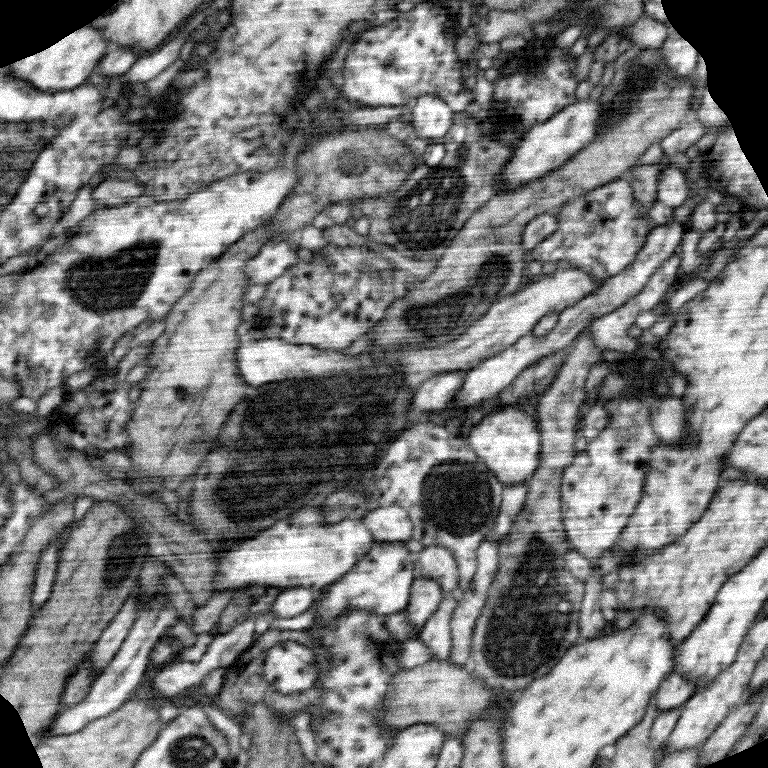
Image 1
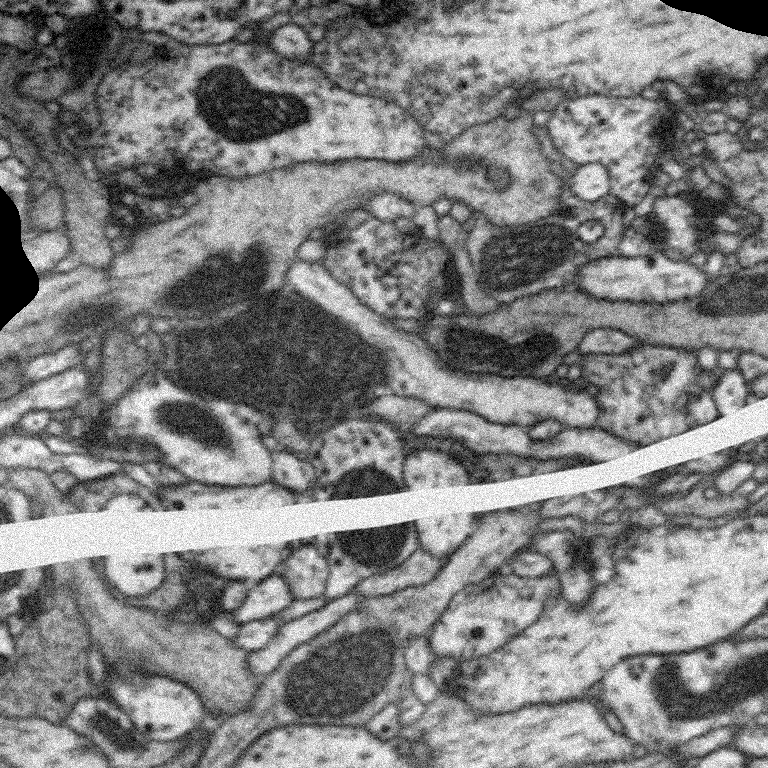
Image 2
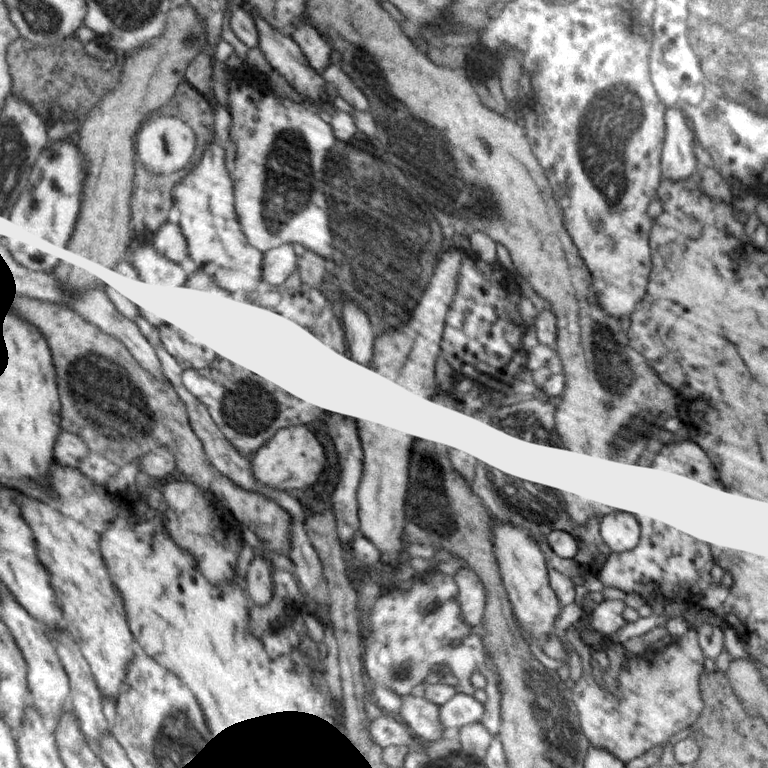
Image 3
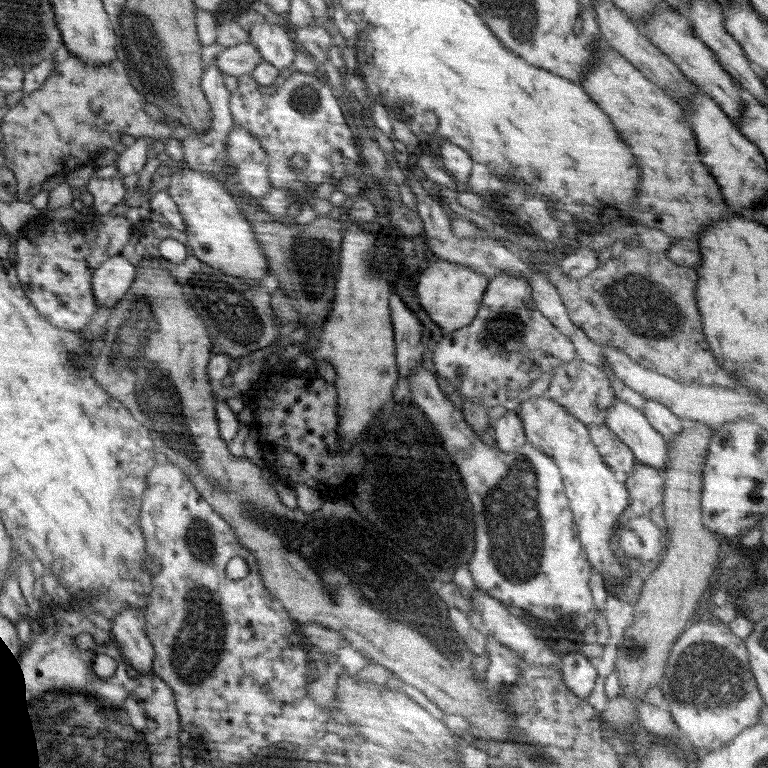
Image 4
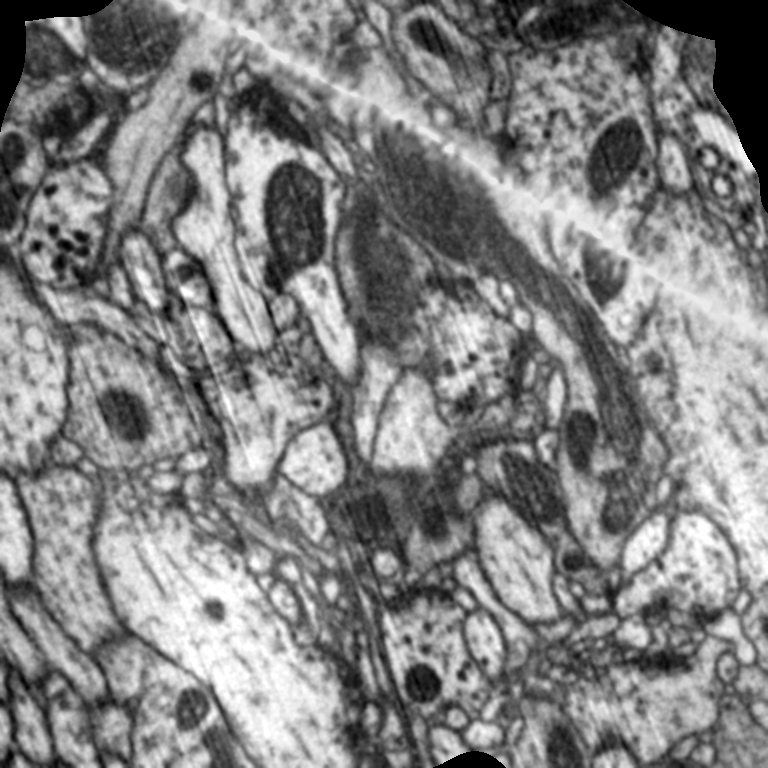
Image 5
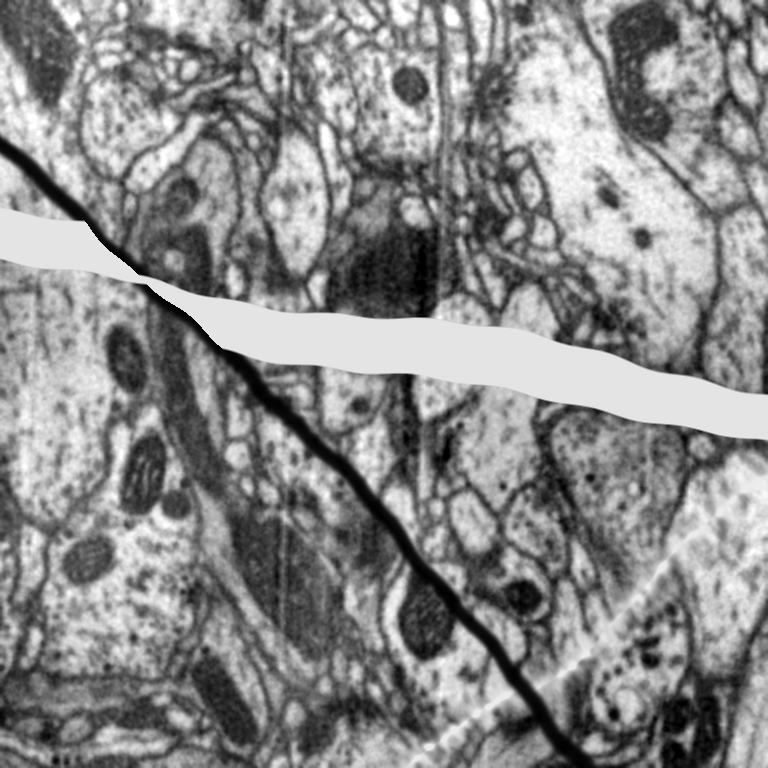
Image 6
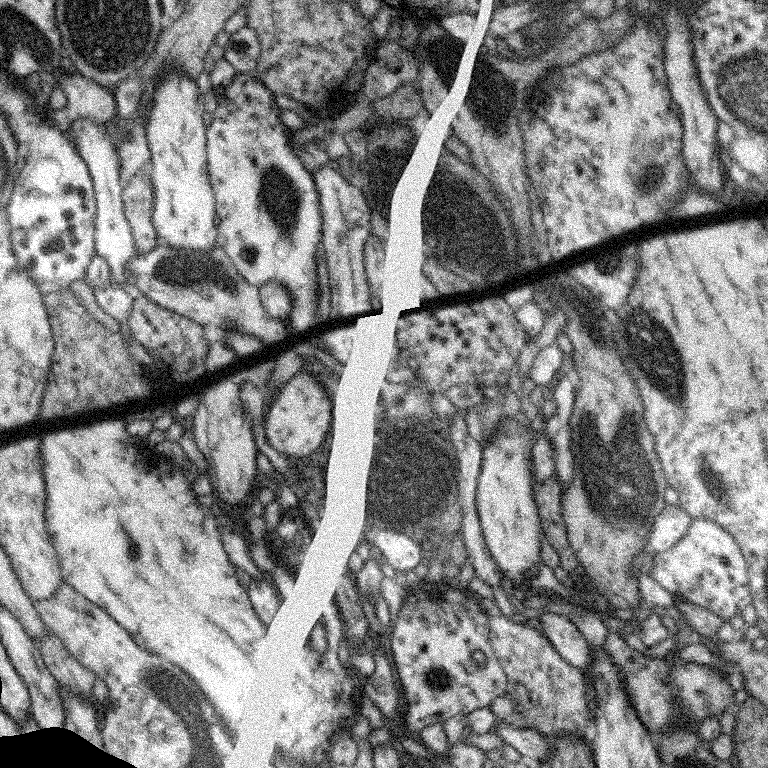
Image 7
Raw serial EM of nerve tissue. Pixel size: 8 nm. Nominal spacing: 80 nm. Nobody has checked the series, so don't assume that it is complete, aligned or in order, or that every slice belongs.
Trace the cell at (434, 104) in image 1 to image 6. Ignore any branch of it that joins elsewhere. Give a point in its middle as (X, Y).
(145, 172)

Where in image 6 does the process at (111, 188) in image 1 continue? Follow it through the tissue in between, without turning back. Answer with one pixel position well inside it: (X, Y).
(31, 557)

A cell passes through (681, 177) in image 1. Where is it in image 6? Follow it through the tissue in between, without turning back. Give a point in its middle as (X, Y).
(355, 8)

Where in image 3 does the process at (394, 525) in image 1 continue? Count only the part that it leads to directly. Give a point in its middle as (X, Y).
(281, 262)

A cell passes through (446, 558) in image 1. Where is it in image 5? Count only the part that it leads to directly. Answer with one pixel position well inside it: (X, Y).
(198, 338)

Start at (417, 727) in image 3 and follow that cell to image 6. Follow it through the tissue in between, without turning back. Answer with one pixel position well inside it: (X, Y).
(404, 7)

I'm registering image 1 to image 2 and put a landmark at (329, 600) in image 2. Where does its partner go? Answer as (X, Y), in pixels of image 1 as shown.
(468, 574)

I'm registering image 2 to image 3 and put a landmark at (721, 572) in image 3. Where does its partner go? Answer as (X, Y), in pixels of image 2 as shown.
(657, 89)

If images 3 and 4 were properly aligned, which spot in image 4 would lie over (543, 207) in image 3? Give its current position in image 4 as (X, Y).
(256, 549)

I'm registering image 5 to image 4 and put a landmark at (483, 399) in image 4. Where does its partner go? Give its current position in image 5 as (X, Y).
(298, 354)

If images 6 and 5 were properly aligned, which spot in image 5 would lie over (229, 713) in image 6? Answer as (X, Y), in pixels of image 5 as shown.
(445, 46)

